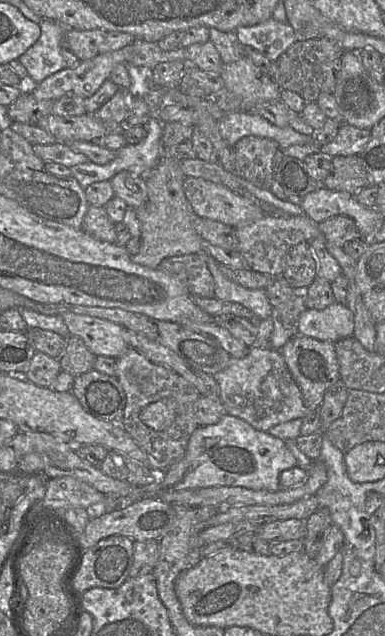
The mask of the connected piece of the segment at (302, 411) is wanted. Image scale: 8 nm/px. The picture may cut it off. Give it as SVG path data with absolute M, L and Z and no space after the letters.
M250 346L246 356L232 358L225 369L213 376L227 414L244 420L257 430L268 431L277 424L303 419L310 413L279 350Z

